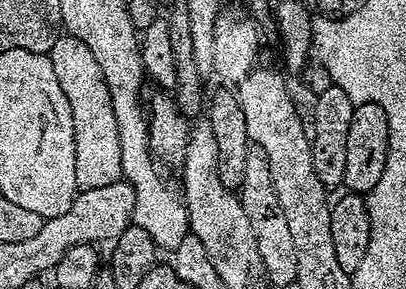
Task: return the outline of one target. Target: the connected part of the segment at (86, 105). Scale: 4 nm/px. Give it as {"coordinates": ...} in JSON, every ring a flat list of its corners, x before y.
{"coordinates":[[70,36,56,37,49,51,57,84,69,100,73,116,73,144,75,145,75,185,80,191,105,188,123,178,121,168,121,140,117,132,117,116,113,116,113,100,101,76,93,52,81,40]]}

